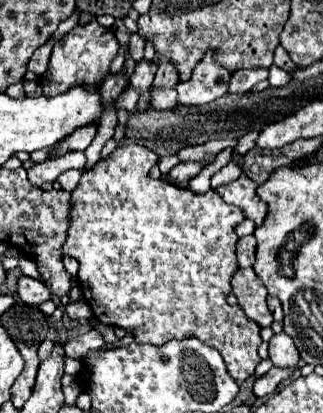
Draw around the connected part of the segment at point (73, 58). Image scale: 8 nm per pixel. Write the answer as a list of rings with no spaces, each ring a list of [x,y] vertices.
[[[97,20],[75,26],[69,34],[65,34],[61,40],[55,42],[49,58],[47,72],[39,78],[39,86],[43,90],[43,96],[51,98],[57,94],[63,94],[71,90],[73,86],[83,86],[83,88],[101,88],[103,80],[111,74],[109,66],[115,60],[119,52],[119,42],[115,38],[115,32],[111,28],[101,26]]]

